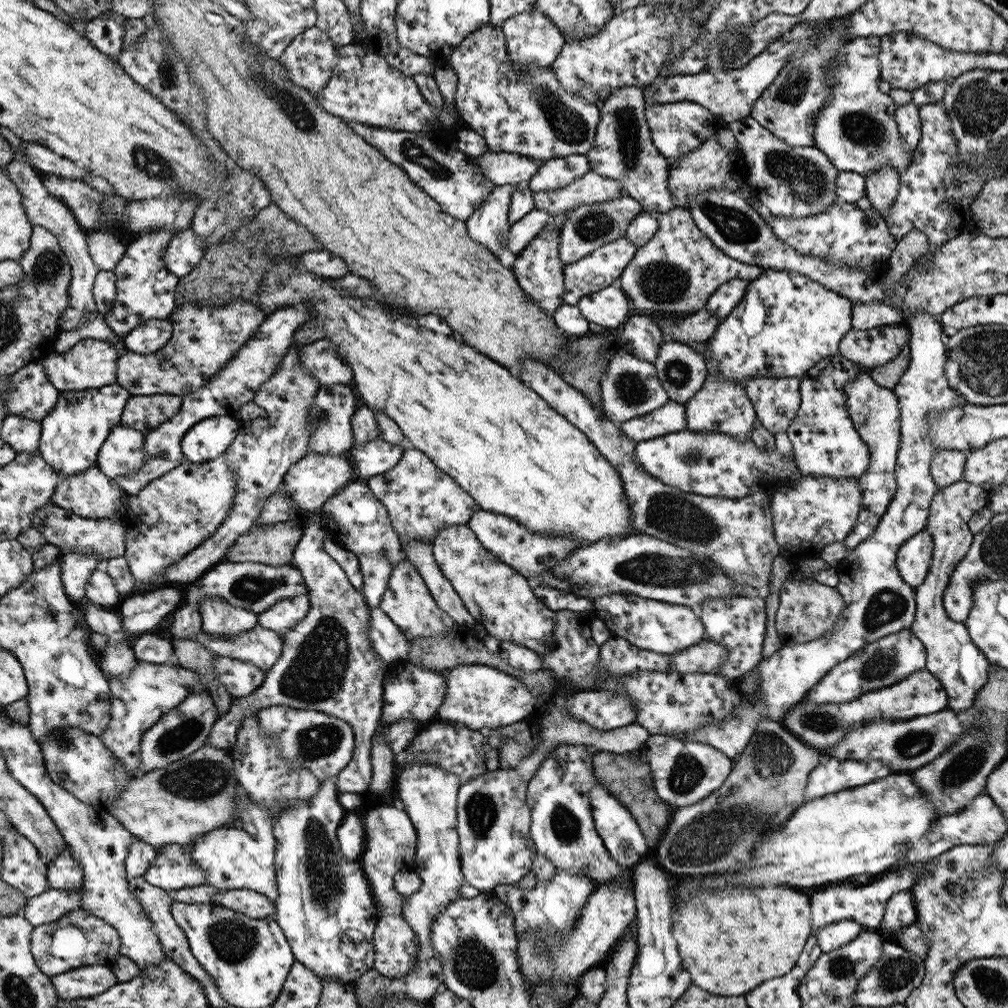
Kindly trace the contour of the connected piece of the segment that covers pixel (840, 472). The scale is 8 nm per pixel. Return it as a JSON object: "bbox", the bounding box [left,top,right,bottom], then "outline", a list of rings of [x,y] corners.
{"bbox":[785,354,871,478],"outline":[[[838,354],[819,360],[802,376],[801,403],[797,415],[785,430],[802,475],[859,478],[866,472],[871,456],[866,442],[854,428],[843,389],[861,373],[857,364]]]}

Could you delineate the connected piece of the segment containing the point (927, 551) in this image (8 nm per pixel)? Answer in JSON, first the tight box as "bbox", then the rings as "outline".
{"bbox":[896,529,934,588],"outline":[[[925,529],[914,534],[899,548],[896,566],[902,580],[911,588],[920,586],[927,577],[933,550],[934,541]]]}

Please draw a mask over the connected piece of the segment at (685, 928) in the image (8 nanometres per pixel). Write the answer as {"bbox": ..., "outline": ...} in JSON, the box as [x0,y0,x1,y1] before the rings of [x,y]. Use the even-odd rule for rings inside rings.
{"bbox":[672,888,812,996],"outline":[[[698,888],[697,892],[693,892],[690,896],[690,900],[683,900],[676,905],[674,910],[674,918],[678,916],[678,920],[673,921],[672,934],[678,942],[678,950],[680,950],[680,956],[682,956],[682,964],[686,966],[686,970],[690,970],[692,974],[692,982],[696,986],[700,986],[702,990],[710,992],[710,994],[720,994],[720,996],[745,996],[753,990],[754,986],[762,984],[766,978],[778,978],[783,974],[789,973],[801,955],[806,944],[806,938],[810,937],[810,924],[812,924],[812,917],[810,916],[810,900],[808,896],[796,892],[796,890],[790,890],[790,888],[756,888],[756,892],[752,888],[728,888],[728,890],[722,890],[722,892],[712,892],[716,888]]]}

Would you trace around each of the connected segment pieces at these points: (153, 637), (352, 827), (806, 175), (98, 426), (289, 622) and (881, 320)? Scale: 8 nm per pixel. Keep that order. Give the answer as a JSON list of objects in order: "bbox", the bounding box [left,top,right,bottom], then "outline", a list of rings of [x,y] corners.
[{"bbox":[131,631,176,665],"outline":[[[153,631],[140,634],[131,641],[131,647],[138,661],[157,665],[166,664],[174,659],[176,651],[173,649],[173,643],[161,633]]]},{"bbox":[337,812,365,862],"outline":[[[346,812],[340,828],[337,830],[337,839],[341,854],[350,862],[360,861],[365,853],[365,823],[358,814]]]},{"bbox":[728,116,839,218],"outline":[[[751,116],[728,124],[737,140],[743,166],[747,170],[745,183],[757,192],[759,204],[774,216],[806,218],[826,212],[838,201],[836,179],[839,170],[830,159],[813,145],[791,147],[775,137]]]},{"bbox":[37,383,131,478],"outline":[[[117,383],[102,388],[90,388],[90,390],[62,391],[57,398],[55,408],[40,421],[41,442],[37,450],[42,458],[50,463],[50,466],[54,467],[62,478],[84,472],[88,470],[88,467],[96,467],[100,447],[110,434],[110,430],[121,424],[121,414],[130,397],[131,394]]]},{"bbox":[257,591,310,637],"outline":[[[307,591],[307,594],[277,602],[276,605],[257,615],[258,625],[277,632],[282,637],[282,634],[289,632],[307,615],[309,608],[310,599]]]},{"bbox":[851,302,905,331],"outline":[[[872,302],[872,304],[859,304],[853,308],[851,314],[852,329],[865,331],[881,326],[903,324],[905,318],[902,312],[894,306],[888,306],[884,302]]]}]

